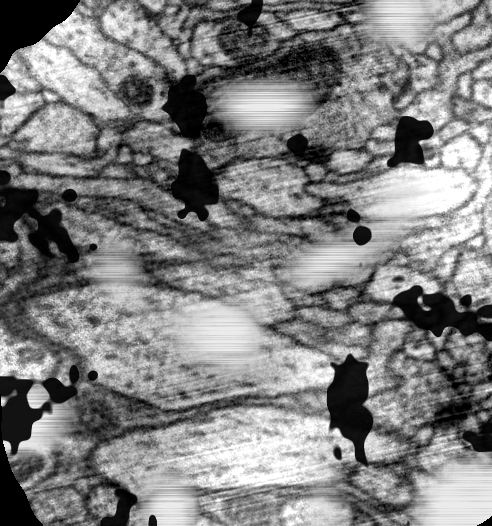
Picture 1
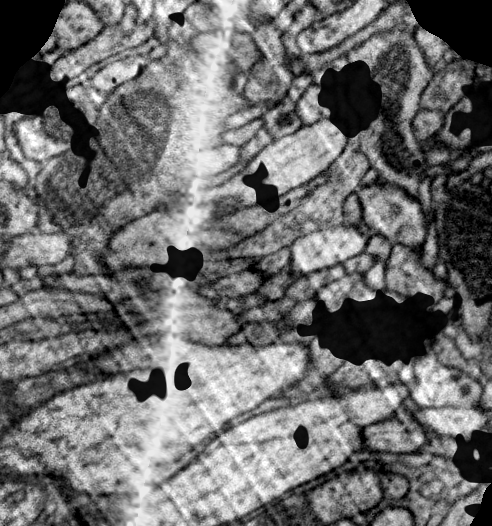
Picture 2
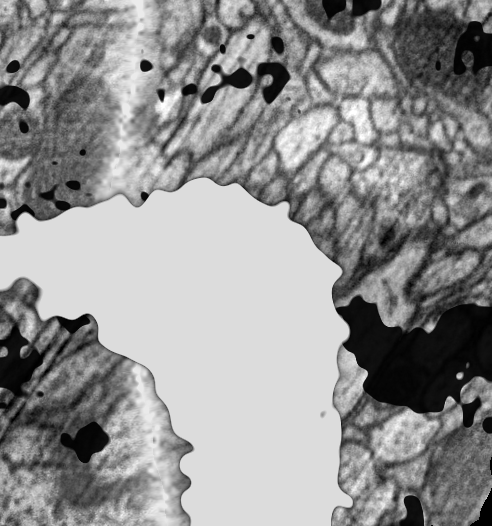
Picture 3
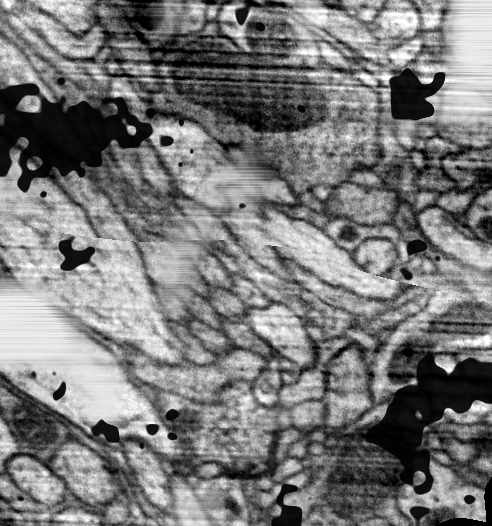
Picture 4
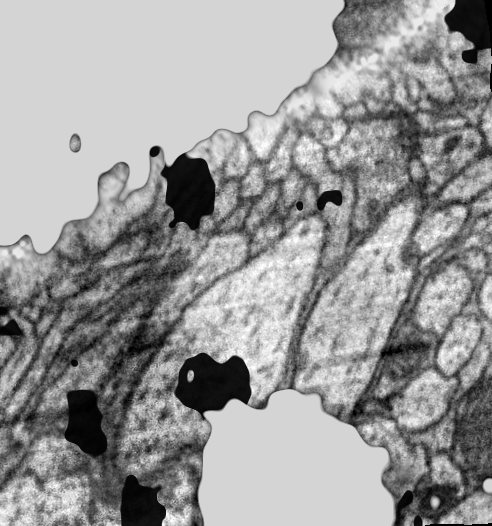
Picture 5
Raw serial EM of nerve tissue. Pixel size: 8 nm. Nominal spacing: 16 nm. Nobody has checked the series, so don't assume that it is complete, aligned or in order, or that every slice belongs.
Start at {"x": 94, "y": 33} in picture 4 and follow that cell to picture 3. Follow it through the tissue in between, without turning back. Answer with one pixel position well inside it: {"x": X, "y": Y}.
{"x": 27, "y": 330}

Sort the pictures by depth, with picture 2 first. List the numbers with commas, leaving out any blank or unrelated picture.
2, 1, 5, 3, 4

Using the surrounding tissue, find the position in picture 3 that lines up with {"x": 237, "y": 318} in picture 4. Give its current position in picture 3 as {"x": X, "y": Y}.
{"x": 288, "y": 185}

